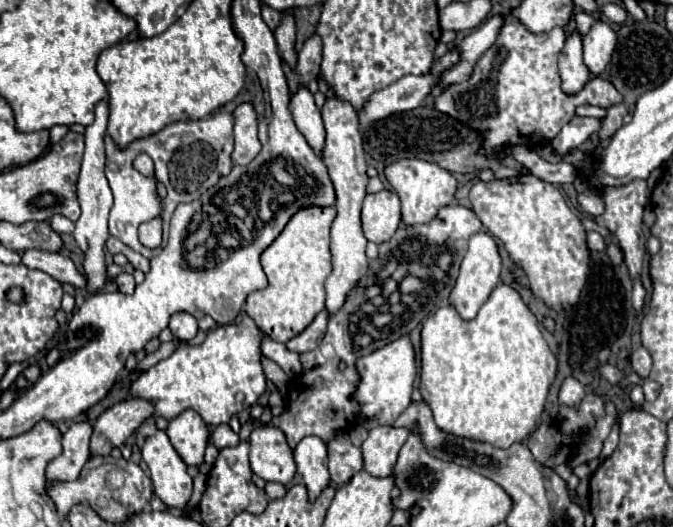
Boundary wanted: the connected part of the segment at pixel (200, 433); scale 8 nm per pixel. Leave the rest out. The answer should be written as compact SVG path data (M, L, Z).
M185 409L181 415L169 421L165 431L171 439L171 445L185 461L185 465L201 465L203 453L209 441L209 431L201 415L193 409Z

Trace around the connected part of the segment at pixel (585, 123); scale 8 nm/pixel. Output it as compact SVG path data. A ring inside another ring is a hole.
M575 117L561 129L561 133L551 141L551 145L559 155L565 155L571 149L581 147L599 129L601 129L601 119L597 119L597 117Z

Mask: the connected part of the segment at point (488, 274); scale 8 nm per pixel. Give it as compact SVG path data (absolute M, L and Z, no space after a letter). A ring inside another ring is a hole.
M477 233L469 239L469 251L461 263L461 271L457 277L457 283L449 295L449 303L455 307L455 311L463 319L475 319L479 307L487 301L491 291L499 283L499 273L501 273L501 257L495 245L495 239L489 233Z

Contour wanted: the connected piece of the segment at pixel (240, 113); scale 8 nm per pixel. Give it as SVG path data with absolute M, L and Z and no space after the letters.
M243 103L233 111L233 117L235 149L231 153L231 161L235 165L247 165L261 151L261 143L257 139L257 113L249 103Z

